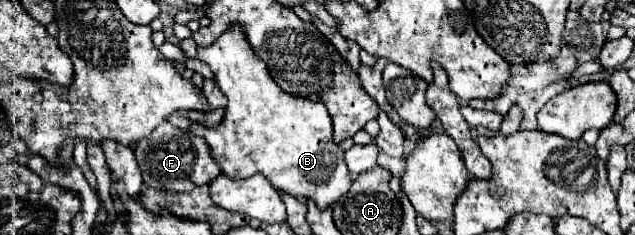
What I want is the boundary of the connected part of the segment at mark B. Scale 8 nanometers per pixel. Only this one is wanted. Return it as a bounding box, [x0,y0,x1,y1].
[190,27,352,209]

